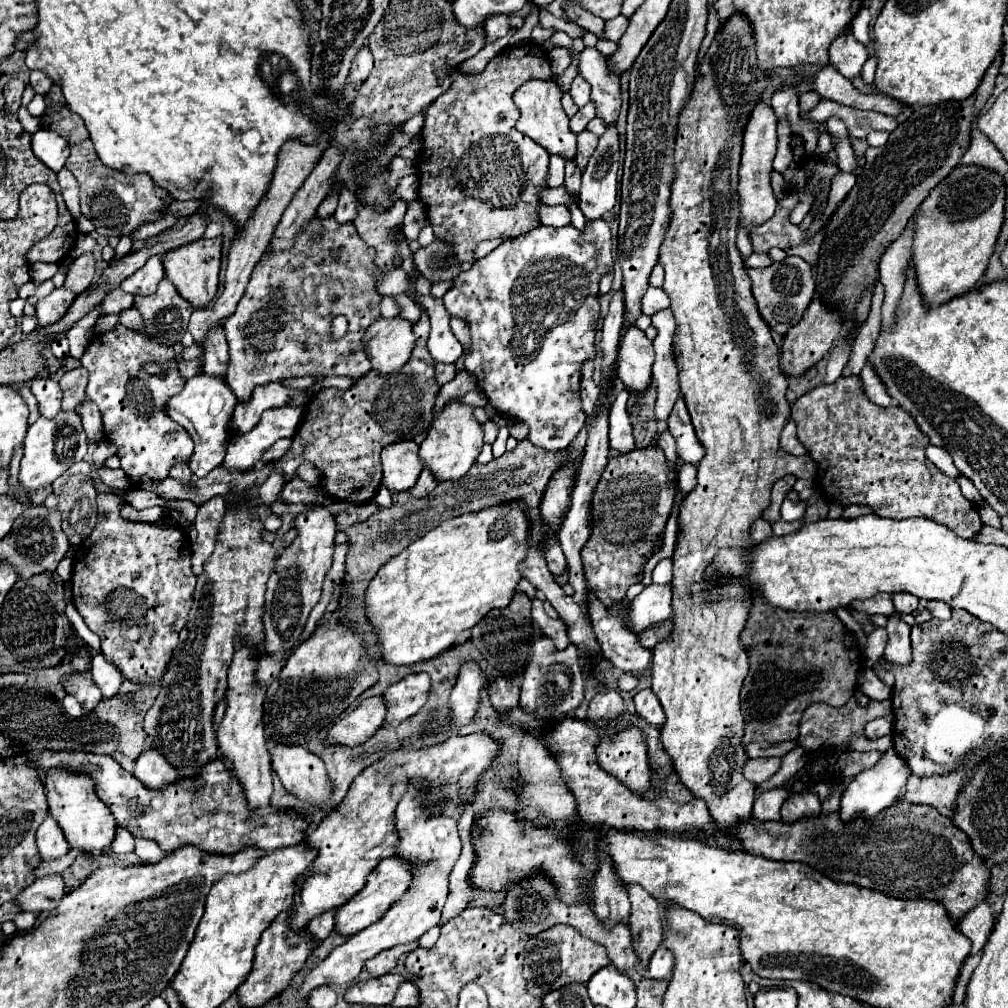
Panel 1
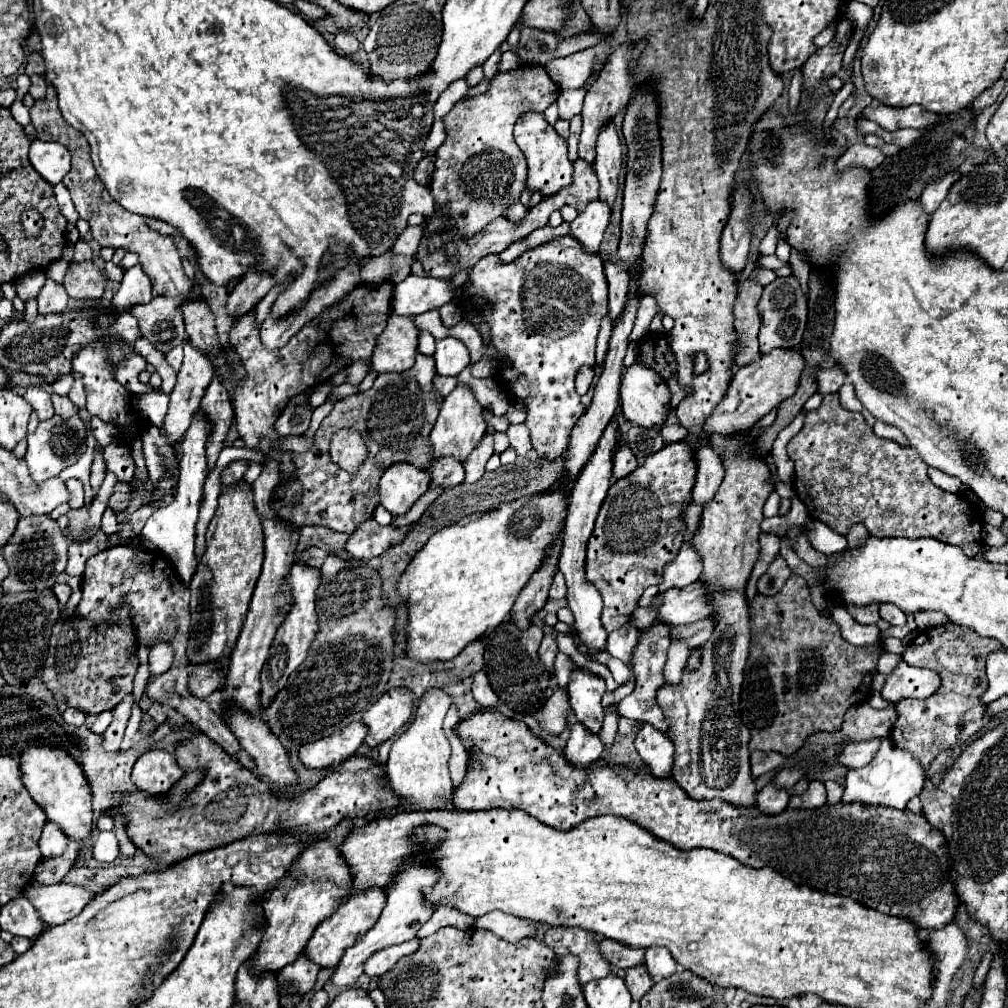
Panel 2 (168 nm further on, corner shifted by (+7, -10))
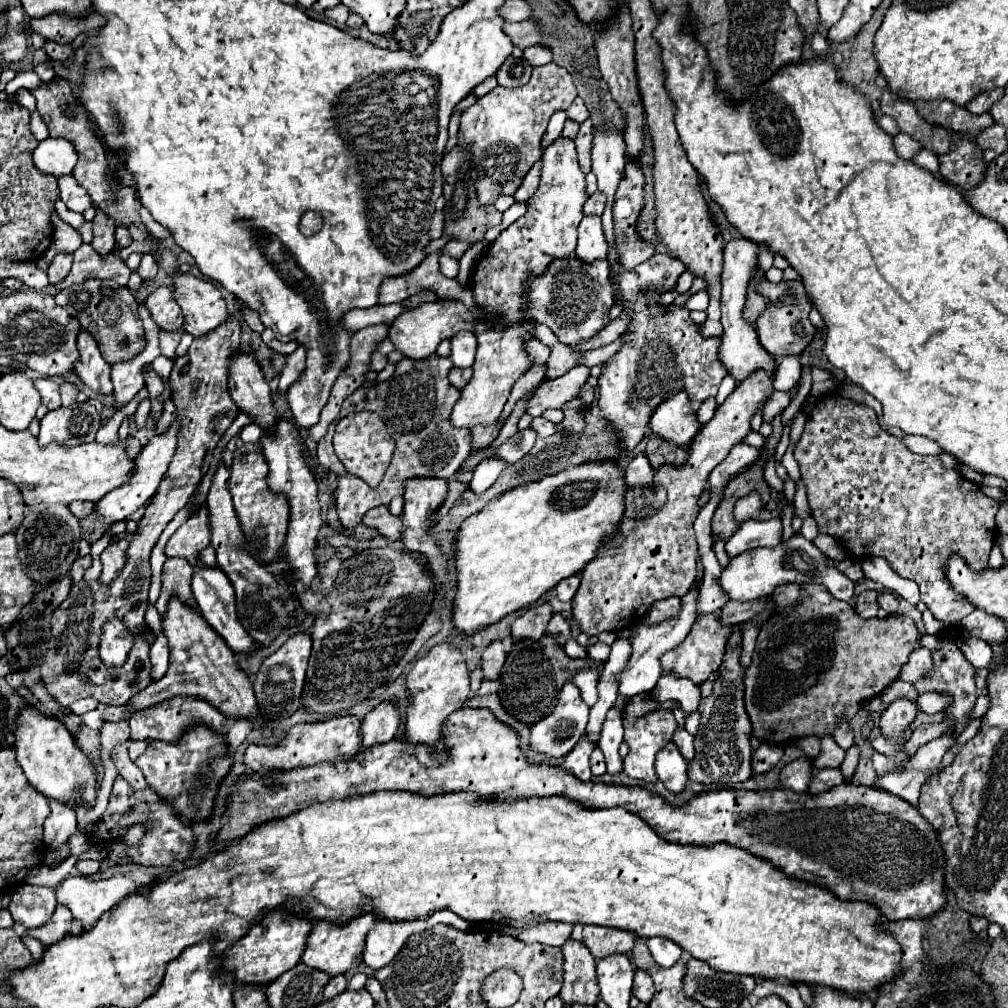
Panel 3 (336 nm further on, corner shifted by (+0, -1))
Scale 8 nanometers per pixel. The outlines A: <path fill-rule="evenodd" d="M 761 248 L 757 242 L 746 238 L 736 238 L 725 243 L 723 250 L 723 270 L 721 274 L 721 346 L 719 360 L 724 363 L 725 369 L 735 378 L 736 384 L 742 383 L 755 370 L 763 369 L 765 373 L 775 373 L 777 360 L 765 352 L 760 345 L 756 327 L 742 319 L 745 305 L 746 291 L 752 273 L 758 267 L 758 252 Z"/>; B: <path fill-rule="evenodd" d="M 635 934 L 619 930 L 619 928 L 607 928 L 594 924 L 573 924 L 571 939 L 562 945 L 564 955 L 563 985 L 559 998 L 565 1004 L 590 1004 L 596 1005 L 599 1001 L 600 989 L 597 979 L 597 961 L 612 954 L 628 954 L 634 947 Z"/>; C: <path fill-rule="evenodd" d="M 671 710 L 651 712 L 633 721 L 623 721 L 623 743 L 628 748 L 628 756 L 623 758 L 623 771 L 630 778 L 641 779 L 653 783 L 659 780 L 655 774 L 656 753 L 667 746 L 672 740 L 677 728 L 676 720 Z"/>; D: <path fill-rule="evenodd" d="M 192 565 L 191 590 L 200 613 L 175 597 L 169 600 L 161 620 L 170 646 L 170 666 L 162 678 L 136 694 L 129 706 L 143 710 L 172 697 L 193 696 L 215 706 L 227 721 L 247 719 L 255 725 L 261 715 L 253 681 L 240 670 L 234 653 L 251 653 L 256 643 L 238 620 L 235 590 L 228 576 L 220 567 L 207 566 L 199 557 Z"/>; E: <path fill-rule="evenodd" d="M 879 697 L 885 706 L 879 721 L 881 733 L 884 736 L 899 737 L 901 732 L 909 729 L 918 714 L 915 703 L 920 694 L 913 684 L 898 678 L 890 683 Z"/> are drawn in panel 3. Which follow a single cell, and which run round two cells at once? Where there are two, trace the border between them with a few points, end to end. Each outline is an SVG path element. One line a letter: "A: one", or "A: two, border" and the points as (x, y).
A: one
B: two, border (570, 939), (583, 943), (596, 961)
C: one
D: two, border (200, 612), (202, 618), (223, 639), (233, 653)
E: two, border (914, 703), (907, 697), (896, 697), (885, 706)

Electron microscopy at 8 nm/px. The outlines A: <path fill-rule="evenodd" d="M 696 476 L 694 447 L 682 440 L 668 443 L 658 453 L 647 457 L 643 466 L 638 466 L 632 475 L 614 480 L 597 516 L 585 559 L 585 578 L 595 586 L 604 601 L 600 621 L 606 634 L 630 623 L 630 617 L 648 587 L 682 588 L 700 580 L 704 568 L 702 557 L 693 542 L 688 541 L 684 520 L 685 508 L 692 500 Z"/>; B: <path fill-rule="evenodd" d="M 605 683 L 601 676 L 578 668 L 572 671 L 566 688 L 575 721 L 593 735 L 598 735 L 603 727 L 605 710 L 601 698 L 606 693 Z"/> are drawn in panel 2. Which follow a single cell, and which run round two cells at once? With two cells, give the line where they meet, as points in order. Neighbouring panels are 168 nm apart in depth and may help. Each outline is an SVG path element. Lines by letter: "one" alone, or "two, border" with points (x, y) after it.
A: two, border (687, 541), (680, 546), (676, 557), (663, 569), (661, 581), (658, 585)
B: one

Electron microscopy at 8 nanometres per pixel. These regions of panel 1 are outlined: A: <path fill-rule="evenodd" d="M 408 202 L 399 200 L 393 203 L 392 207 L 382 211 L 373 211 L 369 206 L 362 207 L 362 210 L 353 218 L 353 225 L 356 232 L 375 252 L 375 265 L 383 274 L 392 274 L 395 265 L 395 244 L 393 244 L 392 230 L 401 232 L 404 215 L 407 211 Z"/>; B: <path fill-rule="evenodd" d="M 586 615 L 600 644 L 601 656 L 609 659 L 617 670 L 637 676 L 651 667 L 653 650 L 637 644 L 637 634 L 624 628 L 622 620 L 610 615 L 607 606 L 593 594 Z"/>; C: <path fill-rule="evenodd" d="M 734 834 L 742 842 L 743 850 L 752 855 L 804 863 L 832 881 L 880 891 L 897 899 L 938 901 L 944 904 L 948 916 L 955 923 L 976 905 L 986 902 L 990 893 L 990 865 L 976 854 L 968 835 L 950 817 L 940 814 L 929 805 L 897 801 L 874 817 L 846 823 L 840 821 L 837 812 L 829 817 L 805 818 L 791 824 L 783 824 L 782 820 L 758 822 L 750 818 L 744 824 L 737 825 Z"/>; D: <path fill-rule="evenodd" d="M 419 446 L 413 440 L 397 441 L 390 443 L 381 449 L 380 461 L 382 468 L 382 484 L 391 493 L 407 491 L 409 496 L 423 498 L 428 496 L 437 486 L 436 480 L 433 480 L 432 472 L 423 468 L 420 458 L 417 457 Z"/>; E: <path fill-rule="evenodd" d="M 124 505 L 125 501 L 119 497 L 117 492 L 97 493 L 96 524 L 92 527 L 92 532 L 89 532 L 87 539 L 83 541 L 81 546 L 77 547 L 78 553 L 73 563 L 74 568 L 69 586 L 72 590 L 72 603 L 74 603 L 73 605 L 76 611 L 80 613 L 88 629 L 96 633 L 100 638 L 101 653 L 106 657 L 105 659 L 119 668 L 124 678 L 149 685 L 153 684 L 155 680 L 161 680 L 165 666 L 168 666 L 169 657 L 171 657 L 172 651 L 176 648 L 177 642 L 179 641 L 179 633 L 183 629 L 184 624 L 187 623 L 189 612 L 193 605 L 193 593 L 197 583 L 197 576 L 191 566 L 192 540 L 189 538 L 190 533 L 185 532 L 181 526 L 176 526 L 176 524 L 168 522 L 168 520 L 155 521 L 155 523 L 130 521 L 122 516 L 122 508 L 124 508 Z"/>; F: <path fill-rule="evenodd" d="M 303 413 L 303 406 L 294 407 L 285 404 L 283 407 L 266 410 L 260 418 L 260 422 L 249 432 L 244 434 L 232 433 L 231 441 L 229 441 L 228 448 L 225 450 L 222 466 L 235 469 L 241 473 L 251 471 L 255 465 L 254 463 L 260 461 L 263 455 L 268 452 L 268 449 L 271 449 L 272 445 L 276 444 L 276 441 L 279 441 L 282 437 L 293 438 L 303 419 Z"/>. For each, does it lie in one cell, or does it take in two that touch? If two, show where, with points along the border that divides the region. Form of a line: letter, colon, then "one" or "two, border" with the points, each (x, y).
A: one
B: one
C: one
D: two, border (423, 468), (415, 480), (408, 491)
E: one
F: one

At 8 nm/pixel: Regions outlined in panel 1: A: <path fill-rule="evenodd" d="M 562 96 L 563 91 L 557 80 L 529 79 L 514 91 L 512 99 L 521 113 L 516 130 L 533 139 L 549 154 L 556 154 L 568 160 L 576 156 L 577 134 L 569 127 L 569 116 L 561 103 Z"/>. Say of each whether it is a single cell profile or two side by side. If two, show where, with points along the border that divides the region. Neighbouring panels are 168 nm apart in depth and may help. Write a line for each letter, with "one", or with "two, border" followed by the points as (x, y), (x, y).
A: one

